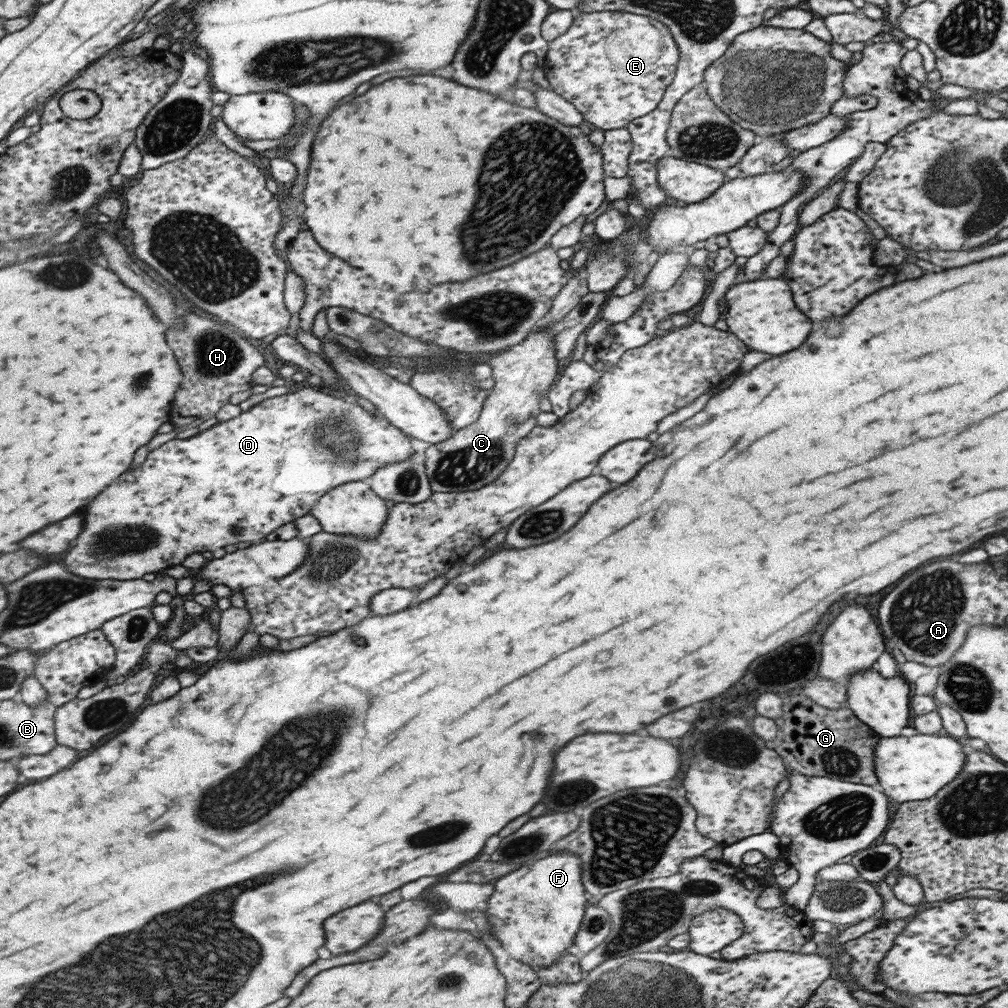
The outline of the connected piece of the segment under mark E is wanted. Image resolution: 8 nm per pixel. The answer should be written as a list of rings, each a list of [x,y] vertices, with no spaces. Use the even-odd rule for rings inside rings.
[[[616,11],[575,12],[570,27],[547,44],[545,58],[540,61],[540,66],[551,90],[570,102],[583,121],[605,131],[623,128],[657,107],[674,77],[678,55],[669,29],[651,17]]]

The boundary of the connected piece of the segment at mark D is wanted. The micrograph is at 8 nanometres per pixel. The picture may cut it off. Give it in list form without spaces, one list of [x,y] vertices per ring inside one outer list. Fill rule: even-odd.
[[[303,387],[293,393],[285,393],[279,396],[259,401],[249,410],[241,411],[237,417],[225,421],[219,421],[201,434],[187,438],[187,440],[169,440],[167,444],[151,450],[145,458],[145,462],[139,468],[129,470],[123,474],[123,478],[115,478],[107,490],[87,506],[85,514],[85,530],[77,538],[77,544],[67,553],[64,565],[79,576],[97,580],[133,580],[140,579],[143,574],[157,573],[169,566],[181,564],[181,561],[191,553],[201,553],[205,550],[223,548],[227,544],[238,545],[239,549],[247,548],[263,542],[269,534],[272,534],[279,526],[293,523],[308,513],[308,510],[329,490],[345,484],[345,482],[357,482],[357,480],[368,481],[373,472],[386,464],[395,464],[411,458],[412,452],[409,439],[398,428],[389,424],[382,415],[372,415],[363,406],[356,404],[350,395],[335,395],[325,389],[318,387]]]

